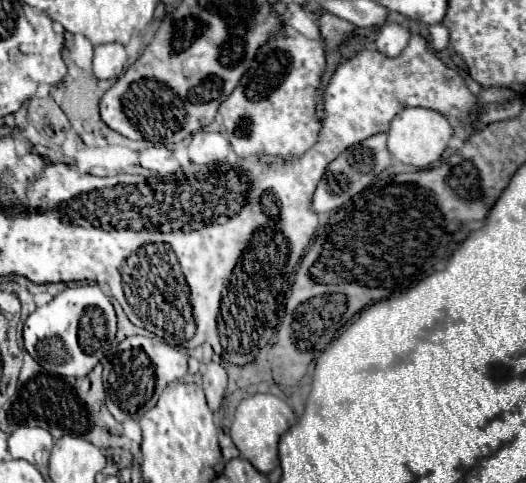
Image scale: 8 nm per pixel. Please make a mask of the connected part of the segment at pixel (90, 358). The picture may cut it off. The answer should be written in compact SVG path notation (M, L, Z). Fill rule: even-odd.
M69 285L47 305L37 307L25 321L23 341L29 355L47 371L85 377L105 355L117 333L117 317L109 297L97 285Z

